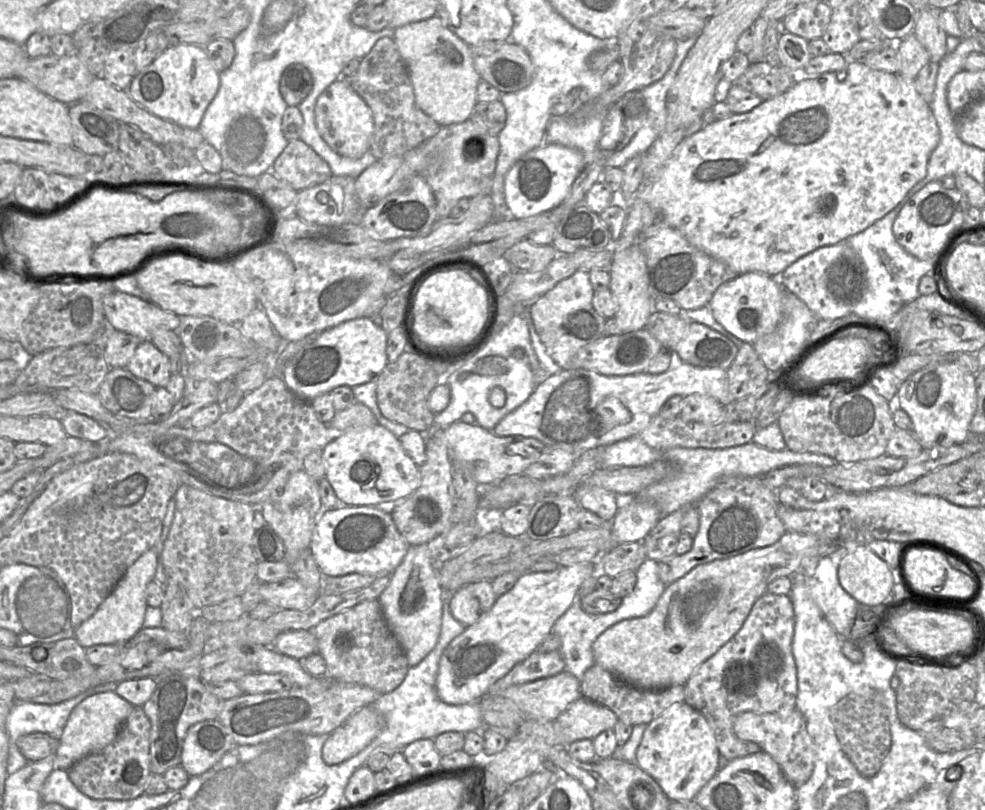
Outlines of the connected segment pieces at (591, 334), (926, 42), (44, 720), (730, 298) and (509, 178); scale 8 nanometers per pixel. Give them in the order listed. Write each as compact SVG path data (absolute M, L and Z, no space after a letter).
M578 270L539 297L528 309L535 331L546 346L547 353L563 370L579 368L577 352L580 348L603 336L611 336L605 335L607 320L592 306L594 293L588 271Z
M919 9L913 34L930 55L930 62L940 62L947 54L947 33L940 26L938 13L945 9Z
M106 683L104 685L96 686L95 688L93 688L88 692L81 693L69 700L57 704L16 701L6 720L6 729L9 737L9 755L7 764L8 775L15 773L16 771L18 771L19 769L23 768L28 764L28 760L21 753L21 751L17 746L17 740L21 736L33 732L42 732L49 734L50 736L53 736L56 739L59 739L62 735L63 729L68 721L71 712L83 699L92 694L106 691L115 691L115 690L116 690L116 683Z
M749 272L723 283L714 292L709 304L715 320L744 343L753 344L775 330L782 318L783 287L778 278Z
M543 143L523 155L510 168L504 180L505 203L511 217L525 219L557 207L584 168L582 154L561 145Z

